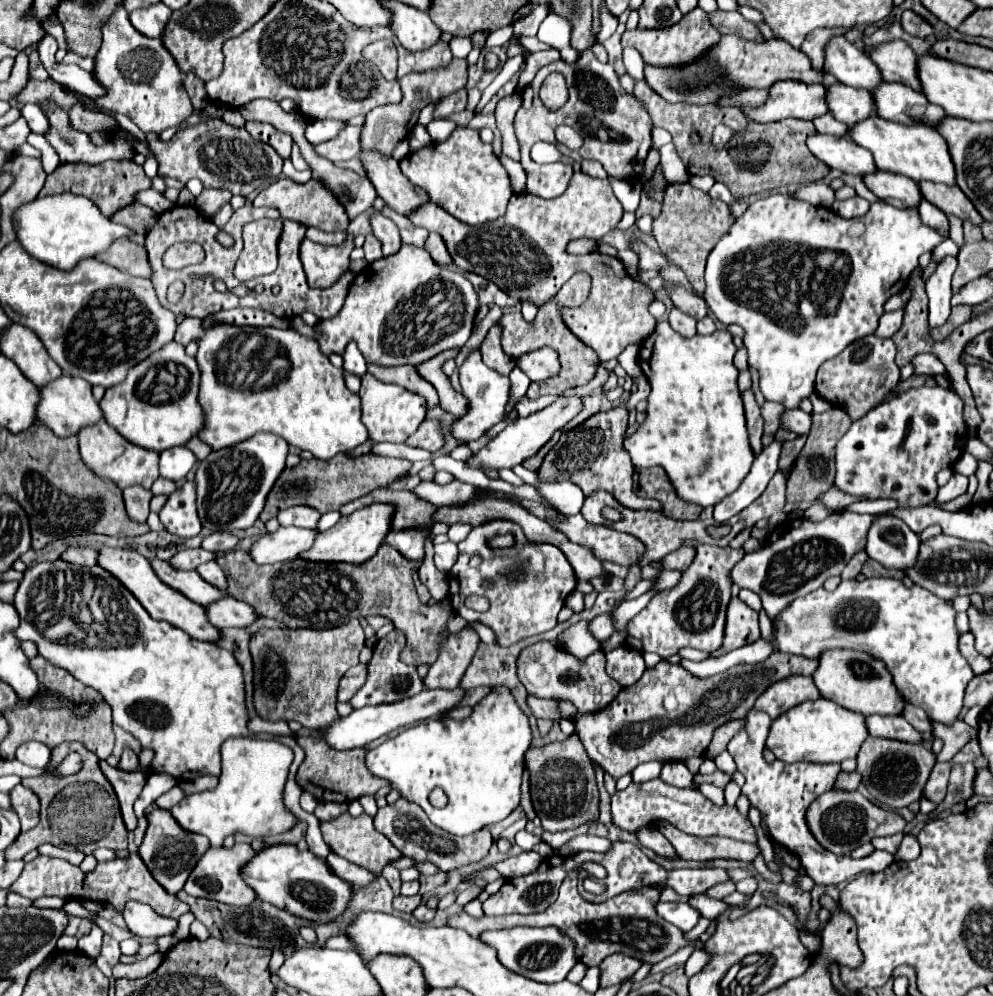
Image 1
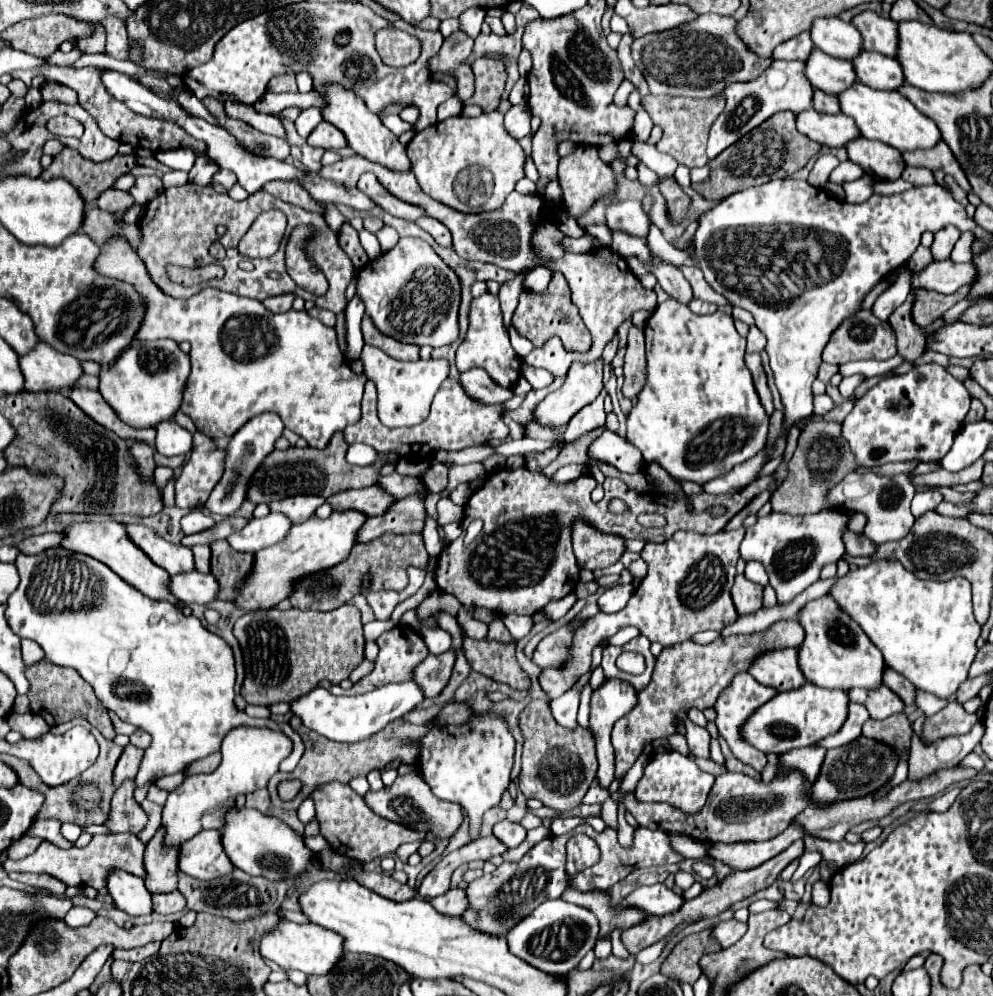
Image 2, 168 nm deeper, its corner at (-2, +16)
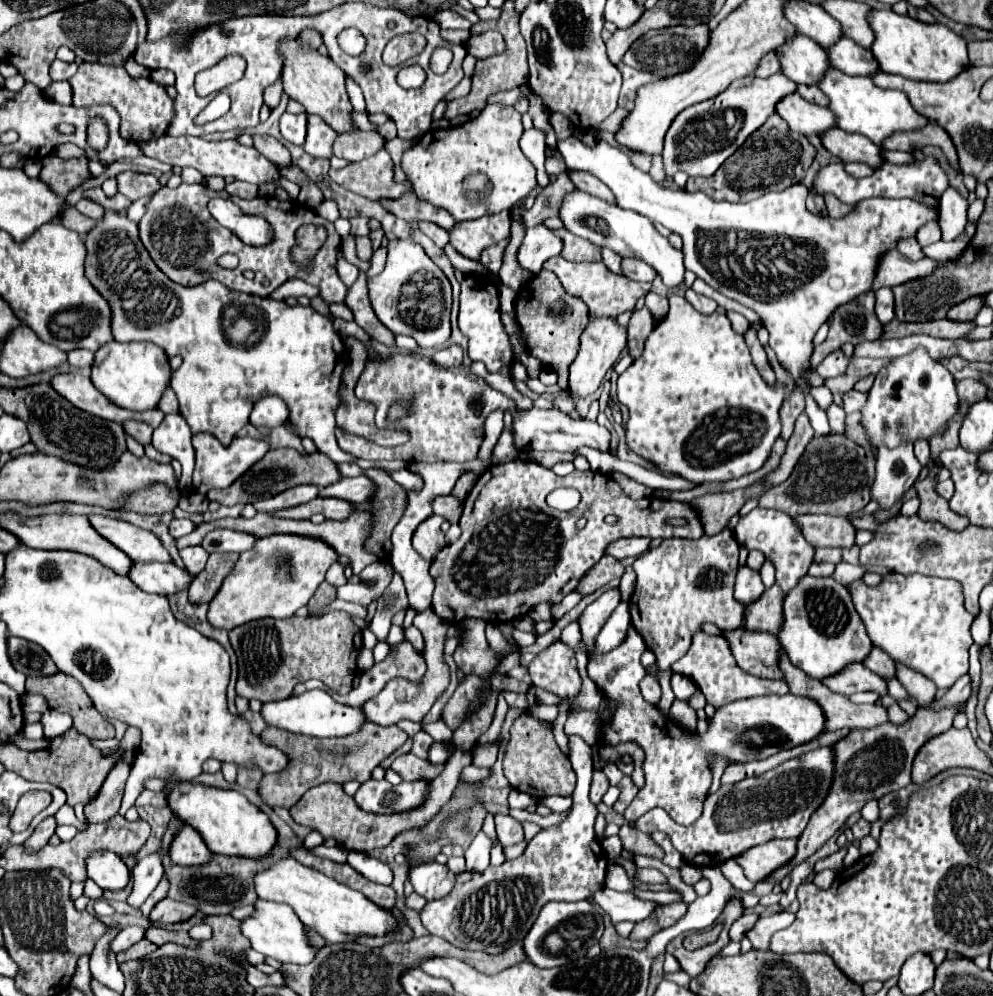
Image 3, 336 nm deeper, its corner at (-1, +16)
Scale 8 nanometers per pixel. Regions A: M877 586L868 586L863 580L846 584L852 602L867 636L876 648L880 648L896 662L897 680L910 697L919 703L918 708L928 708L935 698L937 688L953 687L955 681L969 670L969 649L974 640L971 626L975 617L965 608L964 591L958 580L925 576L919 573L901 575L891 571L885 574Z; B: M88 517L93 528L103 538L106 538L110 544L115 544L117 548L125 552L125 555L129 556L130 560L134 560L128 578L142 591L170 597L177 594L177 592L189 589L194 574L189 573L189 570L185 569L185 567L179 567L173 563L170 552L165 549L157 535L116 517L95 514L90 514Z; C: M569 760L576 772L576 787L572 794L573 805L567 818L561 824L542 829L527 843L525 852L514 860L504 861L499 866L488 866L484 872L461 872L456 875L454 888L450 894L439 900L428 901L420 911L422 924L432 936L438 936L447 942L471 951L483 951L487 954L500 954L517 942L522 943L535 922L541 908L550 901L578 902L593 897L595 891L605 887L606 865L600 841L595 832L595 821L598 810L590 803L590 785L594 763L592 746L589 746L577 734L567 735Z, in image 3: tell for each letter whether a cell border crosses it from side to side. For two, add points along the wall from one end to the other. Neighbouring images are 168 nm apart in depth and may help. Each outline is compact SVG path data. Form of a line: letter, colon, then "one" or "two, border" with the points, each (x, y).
A: two, border (896, 663), (903, 663), (918, 671), (937, 687)
B: two, border (134, 561), (153, 561), (172, 563)
C: one

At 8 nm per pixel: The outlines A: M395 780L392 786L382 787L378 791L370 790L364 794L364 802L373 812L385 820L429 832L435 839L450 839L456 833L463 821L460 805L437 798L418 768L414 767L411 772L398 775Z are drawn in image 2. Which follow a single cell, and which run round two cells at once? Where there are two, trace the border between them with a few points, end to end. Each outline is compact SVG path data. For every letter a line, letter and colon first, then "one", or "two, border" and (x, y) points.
A: one

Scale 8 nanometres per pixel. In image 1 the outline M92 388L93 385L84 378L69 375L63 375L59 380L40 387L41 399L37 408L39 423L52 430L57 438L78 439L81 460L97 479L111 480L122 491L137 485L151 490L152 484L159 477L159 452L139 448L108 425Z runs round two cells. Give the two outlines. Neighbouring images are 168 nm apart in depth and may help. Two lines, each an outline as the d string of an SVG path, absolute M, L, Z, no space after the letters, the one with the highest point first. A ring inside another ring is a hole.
M63 375L59 380L40 387L41 399L37 413L39 423L52 430L57 438L77 438L84 428L95 427L103 420L104 412L92 392L93 385L84 378Z
M100 420L95 427L84 428L76 438L83 464L97 479L108 479L116 484L117 488L124 491L130 486L142 486L151 490L152 484L159 477L159 452L145 450L128 442L118 431Z

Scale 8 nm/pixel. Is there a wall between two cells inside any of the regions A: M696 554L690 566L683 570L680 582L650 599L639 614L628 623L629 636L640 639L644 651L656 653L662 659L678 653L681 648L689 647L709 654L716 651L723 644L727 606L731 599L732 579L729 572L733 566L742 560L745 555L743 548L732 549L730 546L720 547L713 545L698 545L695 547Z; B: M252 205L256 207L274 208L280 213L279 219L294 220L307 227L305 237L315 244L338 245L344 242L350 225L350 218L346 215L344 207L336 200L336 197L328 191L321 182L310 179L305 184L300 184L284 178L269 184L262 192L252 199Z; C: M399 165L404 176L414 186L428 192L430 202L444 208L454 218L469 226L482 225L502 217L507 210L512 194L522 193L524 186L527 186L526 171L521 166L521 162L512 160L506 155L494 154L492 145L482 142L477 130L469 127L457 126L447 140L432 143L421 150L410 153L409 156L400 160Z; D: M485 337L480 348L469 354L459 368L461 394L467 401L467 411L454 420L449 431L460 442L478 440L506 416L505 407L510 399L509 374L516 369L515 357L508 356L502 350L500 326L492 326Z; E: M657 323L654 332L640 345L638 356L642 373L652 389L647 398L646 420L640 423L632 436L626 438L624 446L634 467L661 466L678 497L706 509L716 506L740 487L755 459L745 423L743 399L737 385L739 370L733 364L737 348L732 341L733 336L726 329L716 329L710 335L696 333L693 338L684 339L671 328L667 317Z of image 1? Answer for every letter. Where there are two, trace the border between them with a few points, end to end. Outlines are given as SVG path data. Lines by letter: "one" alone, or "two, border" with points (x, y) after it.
A: one
B: two, border (307, 227), (312, 226), (329, 232), (346, 232)
C: two, border (497, 156), (509, 180), (512, 193)
D: two, border (479, 349), (481, 359), (489, 367), (508, 377)
E: one

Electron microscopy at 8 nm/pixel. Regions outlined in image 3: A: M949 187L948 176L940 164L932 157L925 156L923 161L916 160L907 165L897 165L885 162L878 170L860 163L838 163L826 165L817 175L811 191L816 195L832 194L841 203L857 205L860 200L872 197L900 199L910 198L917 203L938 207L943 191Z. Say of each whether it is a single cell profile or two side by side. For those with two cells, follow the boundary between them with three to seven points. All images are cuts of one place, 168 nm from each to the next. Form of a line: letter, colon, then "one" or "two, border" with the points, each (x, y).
A: two, border (844, 163), (843, 168), (854, 177), (862, 177), (875, 171)

